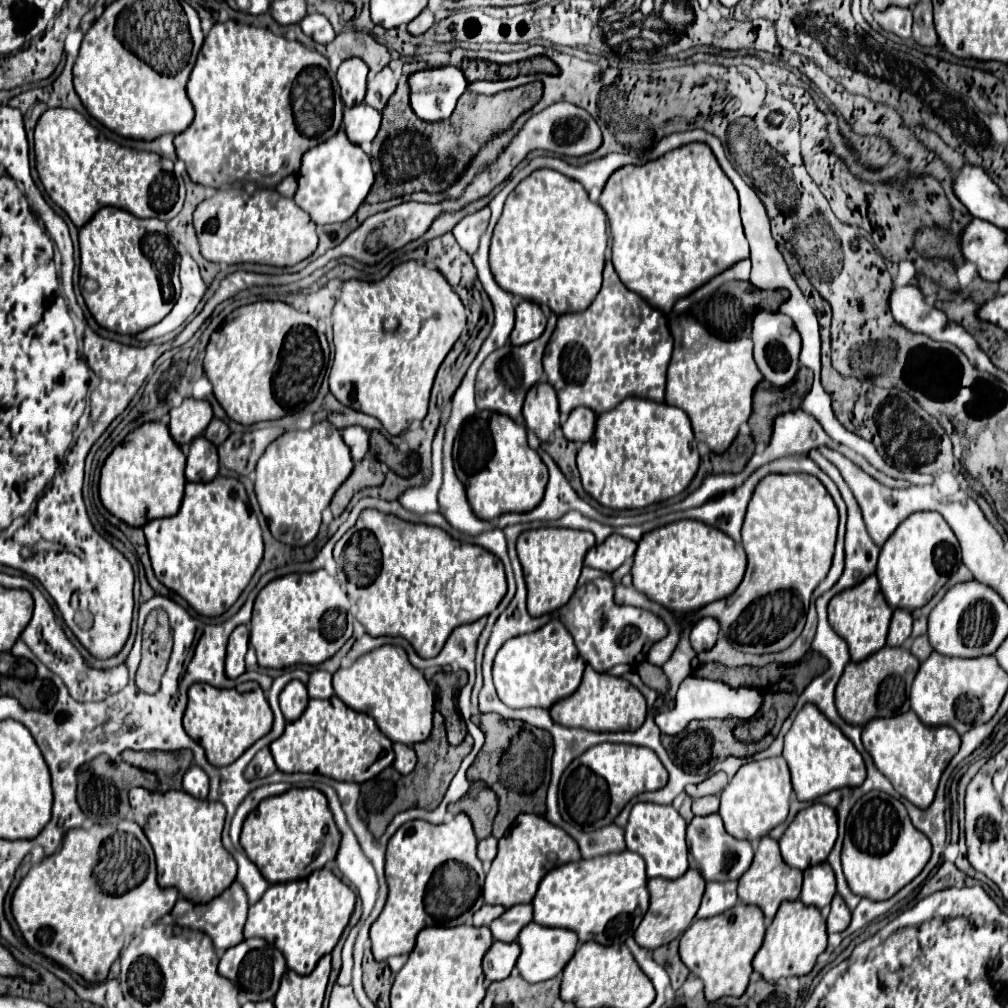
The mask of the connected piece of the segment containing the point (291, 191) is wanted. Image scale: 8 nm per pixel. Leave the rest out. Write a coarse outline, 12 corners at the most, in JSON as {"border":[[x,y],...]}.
{"border":[[286,176],[276,190],[292,198],[296,194],[296,176]]}

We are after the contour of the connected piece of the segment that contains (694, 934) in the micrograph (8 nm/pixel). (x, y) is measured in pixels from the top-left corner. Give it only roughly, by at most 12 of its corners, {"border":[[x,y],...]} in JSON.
{"border":[[738,902],[694,920],[680,958],[706,1000],[742,996],[766,936]]}

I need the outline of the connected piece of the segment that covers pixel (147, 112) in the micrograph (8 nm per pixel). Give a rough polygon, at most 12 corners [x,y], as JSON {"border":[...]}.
{"border":[[108,6],[86,32],[74,88],[124,138],[180,134],[194,120],[186,82],[148,68]]}

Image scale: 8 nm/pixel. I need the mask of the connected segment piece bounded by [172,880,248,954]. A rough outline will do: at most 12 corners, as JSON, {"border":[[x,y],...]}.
{"border":[[238,880],[210,902],[180,894],[176,924],[206,932],[218,954],[244,940],[248,896]]}

